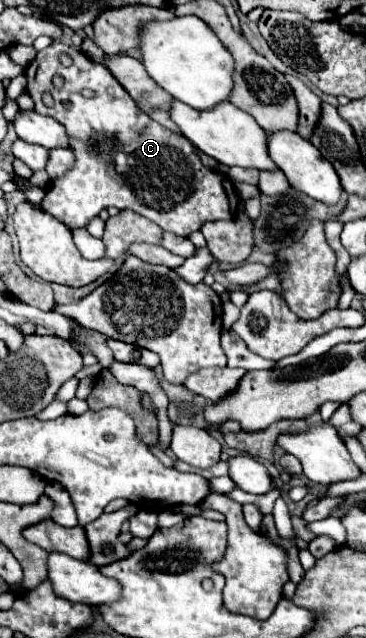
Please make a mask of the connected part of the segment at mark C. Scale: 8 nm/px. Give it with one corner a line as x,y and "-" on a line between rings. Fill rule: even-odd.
52,41
26,67
26,77
26,91
32,95
36,111
64,125
76,159
72,169
46,187
46,197
40,203
46,213
76,229
86,227
102,209
130,209
180,237
198,231
206,221
236,217
238,195
229,177
202,165
200,155
186,137
142,113
126,89
110,77
110,71
92,63
80,49
-
60,53
68,53
74,63
62,67
58,63
-
56,75
64,79
62,89
52,87
-
44,91
54,97
52,107
42,103

